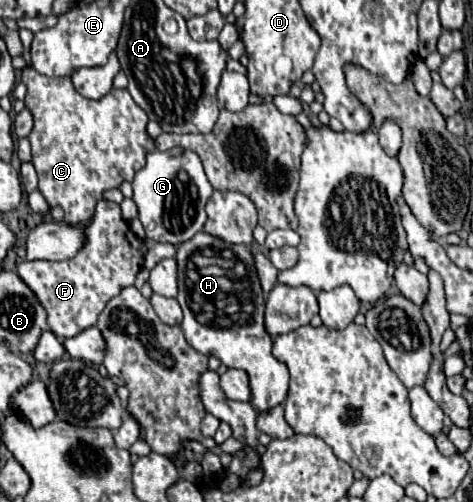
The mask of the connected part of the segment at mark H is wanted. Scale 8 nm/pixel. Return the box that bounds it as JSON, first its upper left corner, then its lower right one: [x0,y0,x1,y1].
[177,231,289,413]

